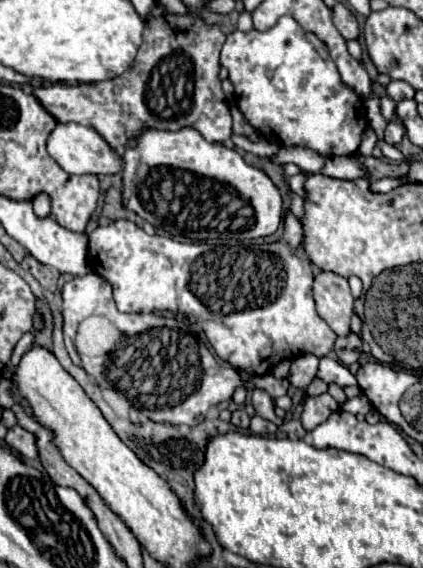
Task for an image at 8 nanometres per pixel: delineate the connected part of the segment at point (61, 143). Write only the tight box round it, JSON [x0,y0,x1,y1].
[47,123,123,175]

